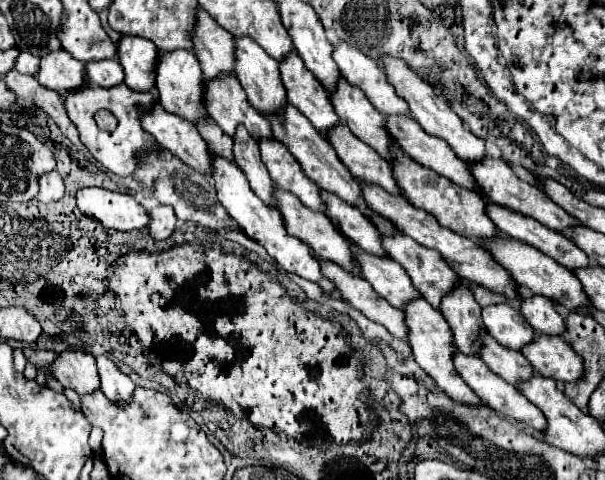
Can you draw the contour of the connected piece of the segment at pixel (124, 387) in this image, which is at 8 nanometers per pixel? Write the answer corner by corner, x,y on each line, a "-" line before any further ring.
105,356
97,358
97,368
101,376
101,390
103,394
115,404
127,404
133,398
135,384
129,376
119,372
119,368

